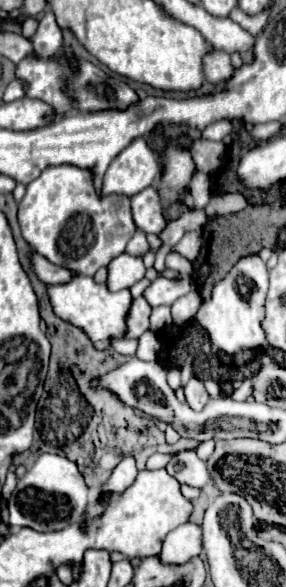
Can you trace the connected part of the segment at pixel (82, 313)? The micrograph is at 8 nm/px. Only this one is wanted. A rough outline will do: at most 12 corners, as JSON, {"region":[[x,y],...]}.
{"region":[[90,276],[46,286],[52,312],[96,350],[128,332],[130,290]]}

